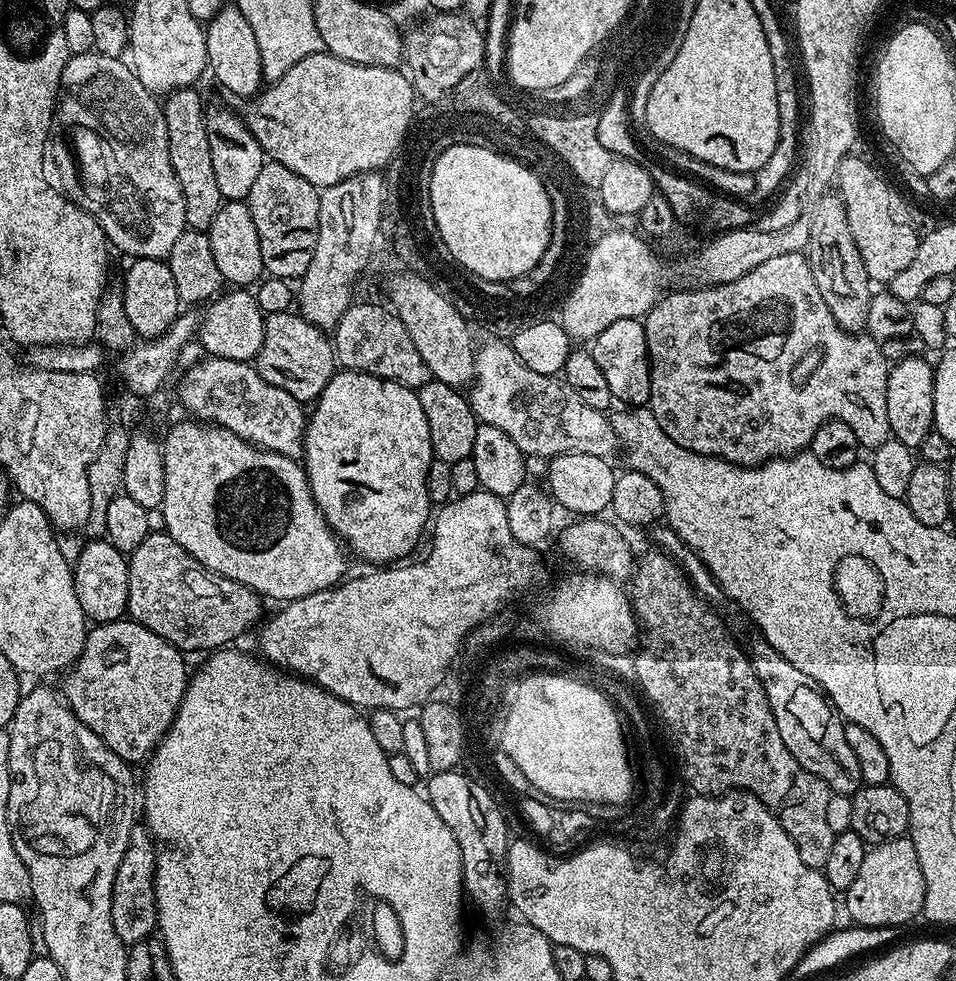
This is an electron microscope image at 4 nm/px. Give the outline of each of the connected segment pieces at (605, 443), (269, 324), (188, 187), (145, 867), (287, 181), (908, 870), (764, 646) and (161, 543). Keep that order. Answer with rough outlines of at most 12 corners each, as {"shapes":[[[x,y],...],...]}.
{"shapes":[[[510,346],[468,404],[525,457],[617,455],[611,419]],[[292,310],[264,317],[254,367],[314,402],[338,371],[329,333]],[[195,87],[162,107],[186,225],[207,230],[218,190],[206,103]],[[130,830],[112,891],[126,946],[157,931],[156,841]],[[265,162],[246,203],[265,273],[303,276],[318,189]],[[911,839],[869,847],[843,897],[853,925],[908,926],[926,882]],[[759,634],[746,644],[778,734],[835,795],[863,785],[827,693]],[[163,530],[130,553],[127,615],[185,654],[261,619],[253,588]]]}

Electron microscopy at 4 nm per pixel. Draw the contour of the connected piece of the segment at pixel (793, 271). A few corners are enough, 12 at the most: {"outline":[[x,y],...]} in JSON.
{"outline":[[807,255],[661,295],[647,407],[751,466],[846,422],[890,439],[890,360]]}

